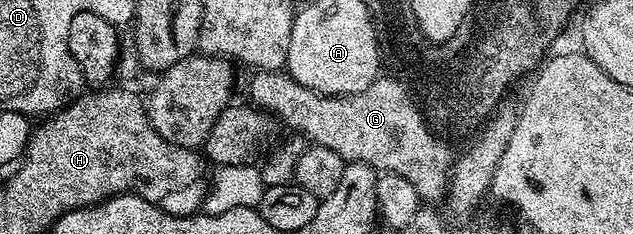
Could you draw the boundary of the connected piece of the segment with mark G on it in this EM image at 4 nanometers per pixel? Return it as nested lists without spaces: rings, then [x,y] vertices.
[[[258,70],[250,75],[248,101],[273,114],[282,127],[298,130],[314,146],[339,152],[346,163],[362,162],[374,171],[403,176],[422,203],[437,204],[433,202],[446,197],[455,154],[427,121],[422,107],[413,103],[404,81],[379,76],[363,92],[331,96],[303,88],[281,70]]]

